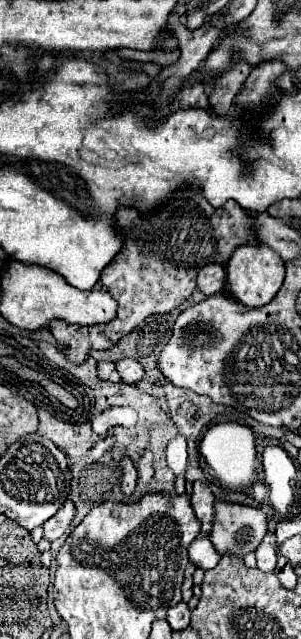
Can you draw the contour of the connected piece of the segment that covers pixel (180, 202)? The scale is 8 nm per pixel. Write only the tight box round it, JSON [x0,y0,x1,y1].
[51,189,257,363]

